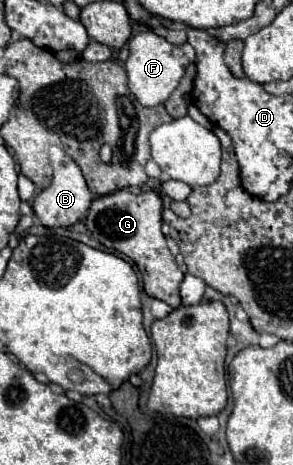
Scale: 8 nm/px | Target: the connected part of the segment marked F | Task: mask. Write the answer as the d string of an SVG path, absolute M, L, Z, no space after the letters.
M151 30L139 32L129 40L129 58L125 62L125 70L129 76L129 90L143 106L157 106L165 102L171 92L179 86L185 68L195 60L195 50L189 44L169 44L165 38L153 34Z

